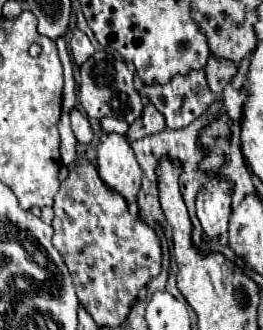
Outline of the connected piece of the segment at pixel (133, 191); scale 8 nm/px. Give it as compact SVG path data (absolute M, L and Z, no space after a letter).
M109 134L97 148L97 170L105 186L121 194L131 206L141 188L141 168L135 154L121 134Z

